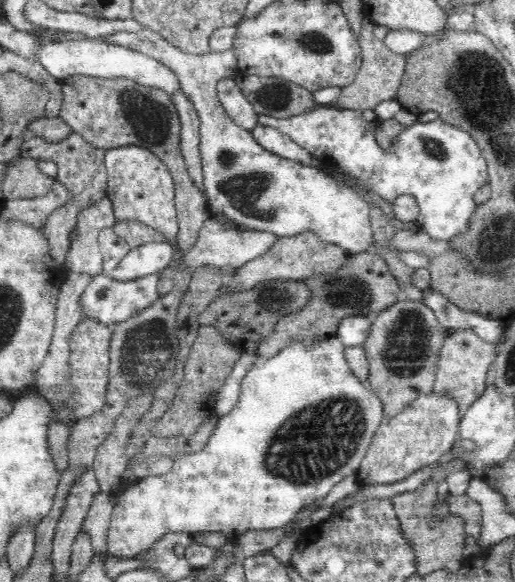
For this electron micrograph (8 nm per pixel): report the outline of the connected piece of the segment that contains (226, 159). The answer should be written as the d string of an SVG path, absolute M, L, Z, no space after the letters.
M144 28L139 33L117 32L100 36L105 43L122 45L139 54L147 55L172 69L178 77L180 89L194 105L200 117L199 152L203 164L203 186L208 201L208 209L225 214L227 220L251 230L266 231L279 238L294 236L306 231L315 232L321 240L338 245L350 254L367 252L374 235L370 222L370 207L367 201L356 190L345 183L323 173L320 168L309 167L298 161L291 161L267 151L253 138L253 134L237 125L221 105L217 97L217 84L223 78L236 78L237 56L235 49L224 53L209 51L204 55L187 54L171 45L160 33Z

